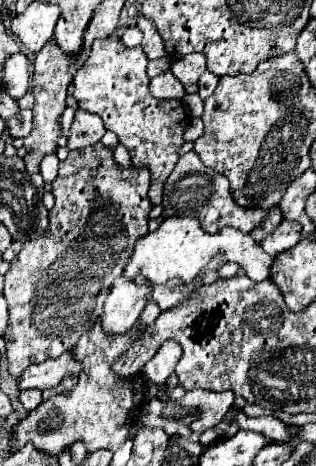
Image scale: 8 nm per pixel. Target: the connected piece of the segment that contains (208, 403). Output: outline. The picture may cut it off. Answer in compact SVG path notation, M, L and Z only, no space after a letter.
M192 390L192 392L186 392L186 396L182 400L176 400L174 404L168 404L164 408L164 416L174 420L174 418L184 416L186 410L200 408L202 414L200 414L200 418L194 418L190 428L192 428L192 432L202 434L202 432L206 432L208 428L212 428L214 424L218 424L222 420L222 416L228 412L232 402L234 402L232 392Z

